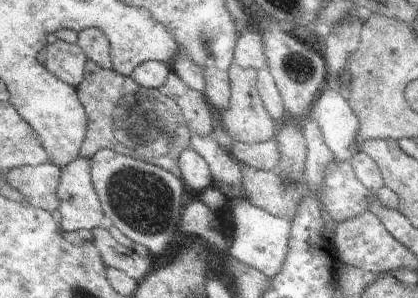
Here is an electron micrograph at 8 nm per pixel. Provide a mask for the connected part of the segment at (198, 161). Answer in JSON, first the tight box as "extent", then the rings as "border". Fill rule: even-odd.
{"extent":[178,147,214,193],"border":[[[190,147],[179,154],[178,166],[180,178],[193,191],[201,193],[206,188],[213,187],[214,181],[211,177],[209,165],[199,153],[193,151]]]}

